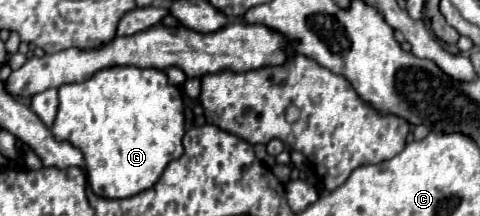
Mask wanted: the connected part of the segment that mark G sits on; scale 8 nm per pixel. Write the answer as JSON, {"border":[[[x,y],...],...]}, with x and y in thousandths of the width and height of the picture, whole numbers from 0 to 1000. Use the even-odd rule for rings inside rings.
{"border":[[[283,306],[221,315],[179,380],[125,398],[121,444],[125,491],[117,528],[117,583],[108,583],[108,620],[117,648],[142,648],[150,676],[171,694],[183,787],[183,843],[192,880],[213,917],[267,917],[317,870],[338,815],[350,750],[383,713],[383,463],[375,407],[350,380],[342,324]]]}

